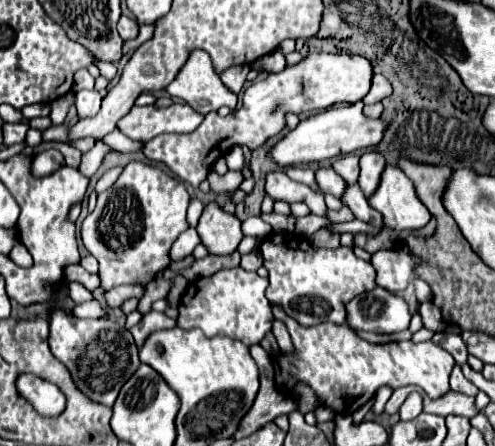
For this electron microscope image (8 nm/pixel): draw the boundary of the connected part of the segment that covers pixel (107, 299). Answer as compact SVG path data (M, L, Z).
M114 286L104 292L104 306L106 308L118 308L130 298L142 298L146 292L144 286Z

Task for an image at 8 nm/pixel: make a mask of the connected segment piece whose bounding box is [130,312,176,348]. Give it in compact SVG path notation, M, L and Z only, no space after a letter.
M148 312L146 316L142 316L142 320L130 330L134 340L136 340L136 346L142 348L144 340L156 332L156 330L166 330L166 328L174 328L176 326L176 320L164 316L162 312Z

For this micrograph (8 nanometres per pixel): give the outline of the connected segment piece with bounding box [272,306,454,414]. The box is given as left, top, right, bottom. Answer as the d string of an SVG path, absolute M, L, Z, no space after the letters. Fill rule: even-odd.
M280 306L272 308L274 316L288 326L288 332L294 342L294 354L276 354L278 390L292 390L292 386L302 380L312 386L312 390L320 396L324 406L334 408L338 414L352 414L354 408L366 404L380 386L400 388L400 386L420 386L430 398L440 398L450 390L448 376L454 366L454 358L436 346L430 338L434 336L432 330L420 328L412 340L408 342L390 342L390 344L370 344L360 338L348 324L334 324L324 322L320 326L302 326L294 318L290 318ZM281 376L292 376L288 384Z

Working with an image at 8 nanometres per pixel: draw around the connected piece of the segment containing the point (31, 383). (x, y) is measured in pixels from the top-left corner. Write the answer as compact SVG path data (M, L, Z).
M20 374L16 388L40 416L56 416L66 408L66 398L58 386L46 380L38 380L34 374Z

